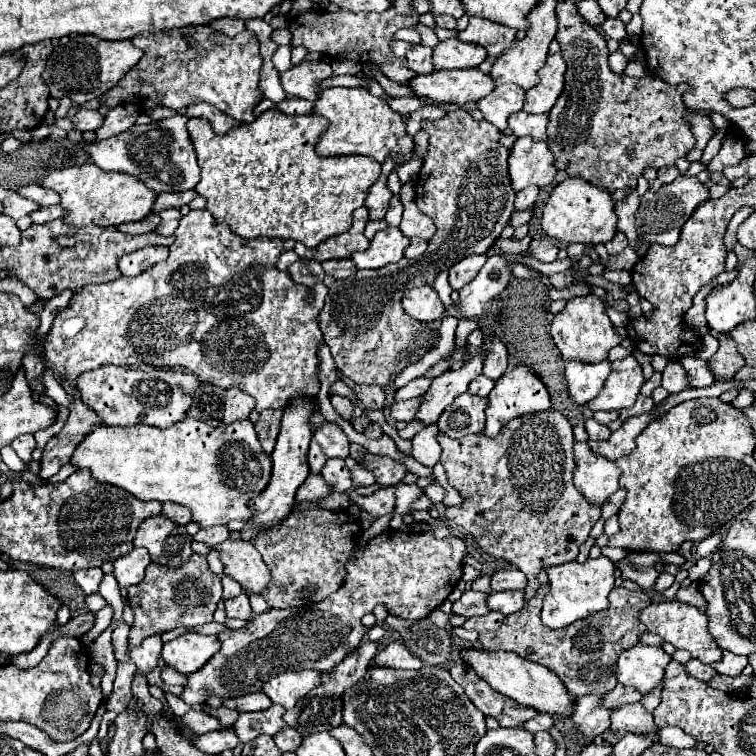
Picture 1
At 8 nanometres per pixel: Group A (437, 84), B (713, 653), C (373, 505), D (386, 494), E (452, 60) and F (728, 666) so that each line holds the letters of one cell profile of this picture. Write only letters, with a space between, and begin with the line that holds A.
A
B
C D
E
F

